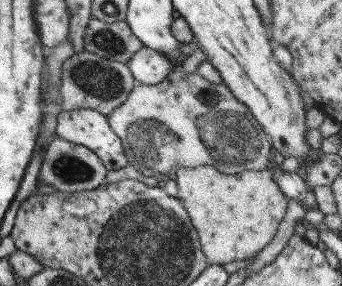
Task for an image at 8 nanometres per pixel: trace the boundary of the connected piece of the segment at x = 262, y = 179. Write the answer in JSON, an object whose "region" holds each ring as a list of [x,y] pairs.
{"region":[[[214,167],[179,168],[174,173],[174,181],[177,187],[176,198],[183,204],[209,264],[226,267],[231,261],[245,261],[254,257],[271,241],[279,222],[286,215],[289,199],[283,195],[268,168],[260,172],[245,170],[241,174],[224,174]]]}

